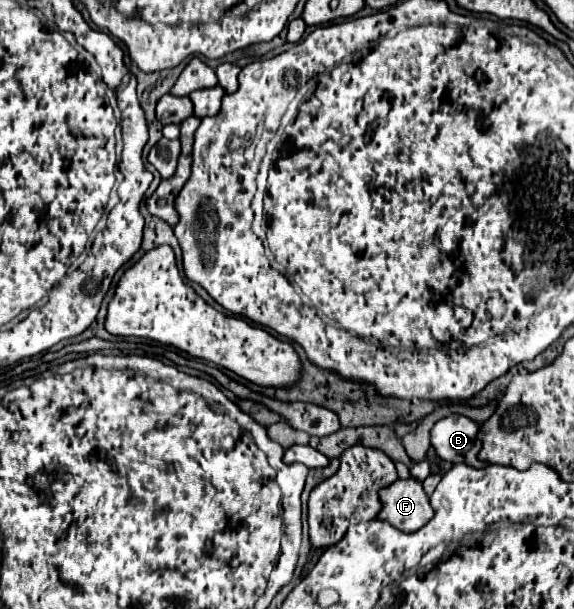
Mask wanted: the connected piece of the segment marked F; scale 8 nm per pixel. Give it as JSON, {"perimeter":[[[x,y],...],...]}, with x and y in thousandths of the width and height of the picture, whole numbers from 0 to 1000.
{"perimeter":[[[692,787],[681,800],[664,806],[664,823],[667,836],[657,849],[706,875],[733,869],[754,849],[747,816],[726,787]]]}

